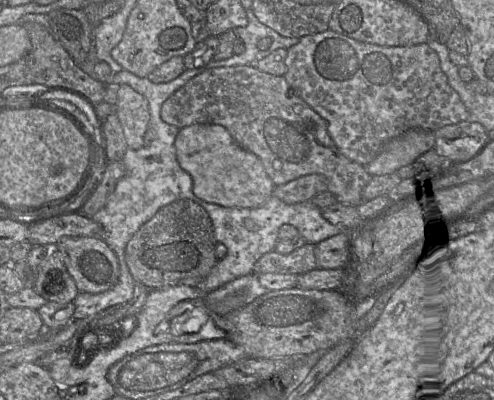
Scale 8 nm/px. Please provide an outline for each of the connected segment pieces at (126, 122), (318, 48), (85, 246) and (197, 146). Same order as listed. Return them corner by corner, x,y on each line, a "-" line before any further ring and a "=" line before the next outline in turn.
119,85
115,115
121,123
127,147
132,150
142,148
150,118
146,98
129,85
=
331,29
324,32
299,38
297,44
287,49
285,59
286,72
284,77
292,90
301,97
314,111
327,123
327,130
338,150
350,160
363,166
370,163
382,150
384,145
401,134
411,129
425,129
435,131
443,126
457,124
469,119
469,112
462,102
459,94
450,86
446,74
443,72
438,54
430,47
429,43
410,46
380,46
361,42
347,37
=
63,237
53,247
60,253
68,273
79,292
98,294
112,289
119,281
119,263
116,254
102,239
91,237
=
193,124
179,129
175,139
176,159
192,179
192,191
199,199
222,207
259,208
272,196
274,183
261,160
252,152
238,145
221,125

